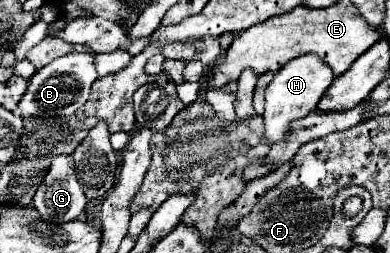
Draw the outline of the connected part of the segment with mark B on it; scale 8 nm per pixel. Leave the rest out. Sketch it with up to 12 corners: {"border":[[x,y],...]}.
{"border":[[92,53],[54,59],[28,79],[20,117],[68,117],[98,79]]}

